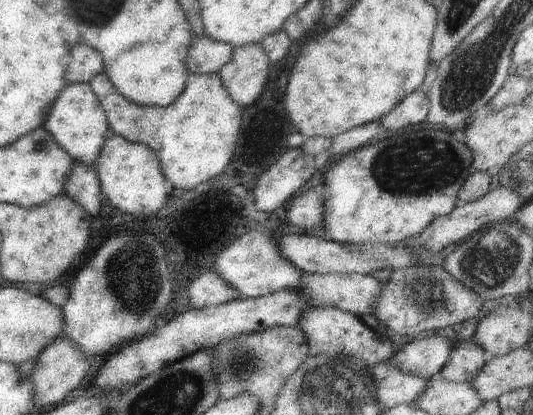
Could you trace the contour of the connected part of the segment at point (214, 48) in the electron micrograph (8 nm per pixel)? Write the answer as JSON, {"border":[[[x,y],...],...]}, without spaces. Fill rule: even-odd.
{"border":[[[194,36],[187,51],[186,67],[192,73],[216,72],[232,59],[233,45],[208,36]]]}

